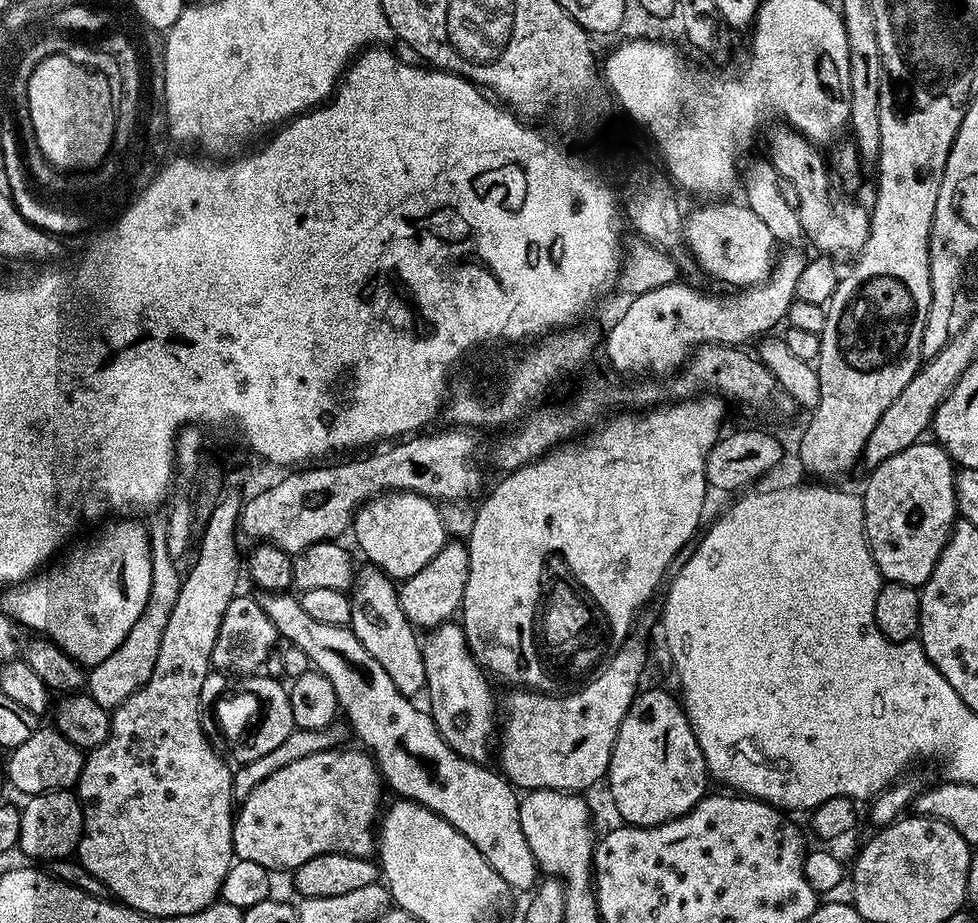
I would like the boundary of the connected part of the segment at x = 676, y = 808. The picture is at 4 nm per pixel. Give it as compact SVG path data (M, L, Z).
M660 688L641 691L632 701L626 718L622 718L622 726L618 730L618 738L614 742L614 750L610 758L610 766L606 777L606 785L612 791L612 804L621 816L623 823L638 828L649 828L667 820L684 816L698 801L704 799L709 791L710 777L706 758L694 738L692 728L688 725L688 715L684 713L681 701L676 700L668 692Z

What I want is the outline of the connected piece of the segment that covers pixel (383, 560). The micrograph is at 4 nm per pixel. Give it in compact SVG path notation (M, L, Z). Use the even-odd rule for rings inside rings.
M385 492L366 501L352 519L351 535L356 535L356 544L364 551L364 556L369 565L375 566L381 572L392 577L393 581L403 582L409 580L422 566L426 566L442 550L446 543L444 523L440 517L440 508L437 501L429 500L426 496L420 496L416 492Z

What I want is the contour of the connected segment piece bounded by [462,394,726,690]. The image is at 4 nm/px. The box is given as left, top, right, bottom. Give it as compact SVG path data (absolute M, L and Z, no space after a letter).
M704 394L699 398L701 400L684 400L681 404L666 405L667 403L665 403L663 406L653 407L651 410L625 411L620 414L624 416L616 416L613 420L606 421L604 425L601 423L599 426L593 427L583 438L577 439L575 442L565 442L560 447L547 452L545 456L533 460L531 464L523 464L522 467L515 468L513 472L500 478L504 480L497 482L496 489L488 497L485 495L479 501L480 508L475 509L476 521L472 531L466 537L470 554L470 578L466 578L466 594L462 605L462 617L464 616L462 627L470 650L481 668L491 673L493 677L495 677L494 675L501 676L506 683L512 684L508 686L519 686L524 690L544 690L549 687L547 685L548 679L550 679L549 673L540 657L536 655L532 623L536 613L536 599L540 597L542 587L540 575L544 572L544 556L550 555L551 552L561 552L564 555L564 560L568 563L569 570L572 571L569 573L591 596L596 598L598 606L602 606L613 633L617 637L620 635L620 638L629 635L628 627L635 622L636 611L643 604L651 602L656 587L660 583L662 583L661 585L665 583L672 559L682 550L682 546L693 543L694 537L701 531L700 519L704 516L704 499L710 495L704 459L708 457L710 450L722 435L720 423L724 420L726 404L721 397L715 394Z

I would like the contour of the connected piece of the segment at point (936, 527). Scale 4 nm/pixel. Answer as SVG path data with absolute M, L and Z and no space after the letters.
M917 442L898 454L886 458L867 474L868 485L862 491L864 501L864 533L881 577L894 584L919 589L930 578L938 562L938 554L946 546L952 525L958 519L956 506L956 476L954 461L945 448L935 442Z

